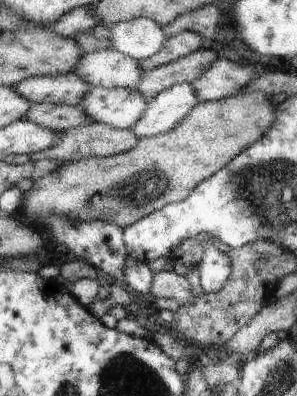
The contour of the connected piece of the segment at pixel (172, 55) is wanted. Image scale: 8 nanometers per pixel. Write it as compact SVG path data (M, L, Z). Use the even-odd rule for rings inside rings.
M183 31L180 35L170 36L164 41L164 47L160 47L160 51L156 55L140 60L140 68L151 70L154 67L168 65L168 63L178 61L178 57L192 55L199 49L202 49L202 37L196 33L190 33L190 31Z

